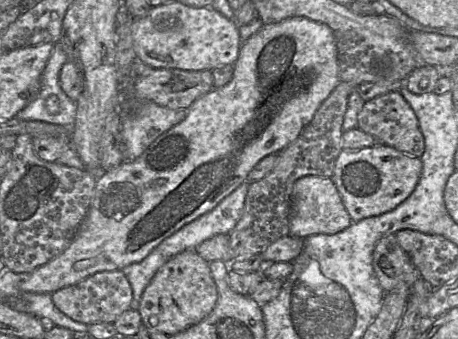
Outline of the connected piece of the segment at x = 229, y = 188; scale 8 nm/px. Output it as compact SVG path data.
M292 17L274 24L263 25L259 31L245 41L234 63L234 74L229 83L220 88L212 88L198 98L187 109L186 118L157 138L144 153L135 160L126 160L120 166L101 171L95 187L95 193L87 215L80 225L69 246L46 264L29 274L23 274L19 289L24 292L54 293L64 287L74 285L85 278L104 271L122 270L124 267L142 261L163 240L180 230L186 224L215 208L225 197L231 194L242 183L247 181L248 174L264 157L278 153L292 143L303 128L312 120L320 105L329 97L340 82L337 62L337 45L332 29L324 24L305 17Z

